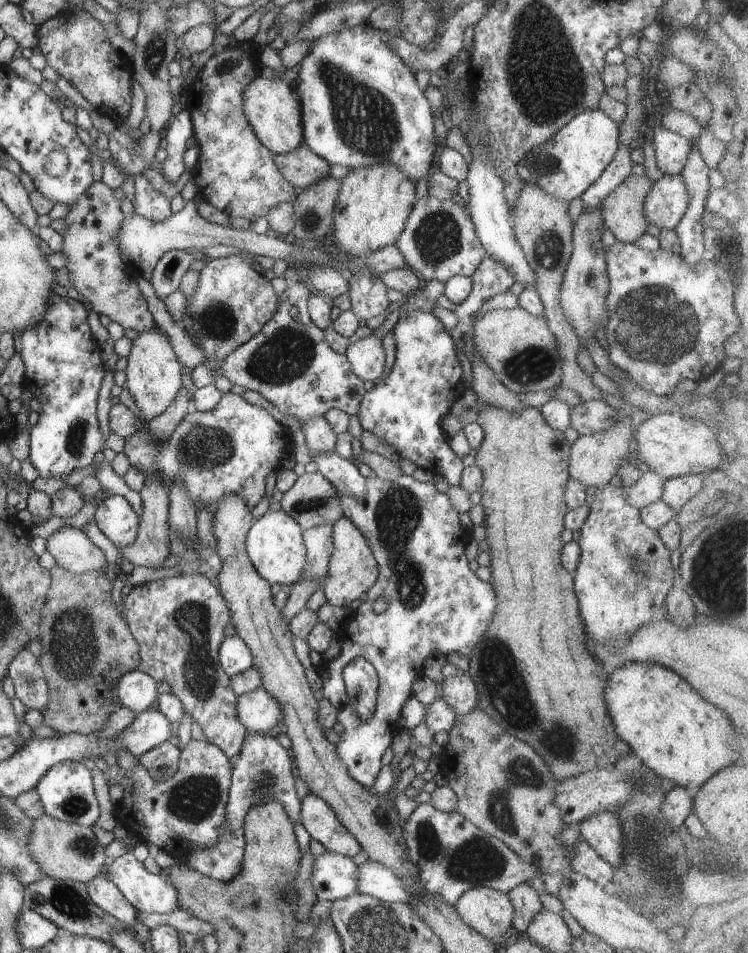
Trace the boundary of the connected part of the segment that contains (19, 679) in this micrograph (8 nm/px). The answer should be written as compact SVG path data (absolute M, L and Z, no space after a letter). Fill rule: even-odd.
M24 647L8 665L7 676L12 678L15 695L26 708L42 710L49 701L49 684L37 656Z

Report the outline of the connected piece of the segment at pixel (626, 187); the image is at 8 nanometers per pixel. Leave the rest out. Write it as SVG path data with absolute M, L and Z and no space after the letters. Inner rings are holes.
M631 174L601 202L603 223L617 241L636 243L646 233L648 222L643 204L651 186L646 174Z

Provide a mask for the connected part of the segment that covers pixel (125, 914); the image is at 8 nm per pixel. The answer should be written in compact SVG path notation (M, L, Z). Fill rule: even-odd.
M100 874L90 879L86 885L87 893L96 906L114 916L116 920L123 922L126 928L133 928L138 911L127 901L113 882Z

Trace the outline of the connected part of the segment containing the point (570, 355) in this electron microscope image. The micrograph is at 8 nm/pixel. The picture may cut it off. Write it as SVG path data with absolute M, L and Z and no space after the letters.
M526 183L519 192L519 197L511 210L511 222L516 240L525 252L530 266L535 272L537 283L535 288L544 307L544 318L547 320L550 332L555 336L562 359L563 380L560 386L575 392L584 401L604 401L602 391L586 378L582 368L576 361L579 349L579 338L571 323L568 322L560 302L560 289L564 276L565 266L570 260L573 249L573 227L568 217L569 202L561 201L550 196L539 186Z

